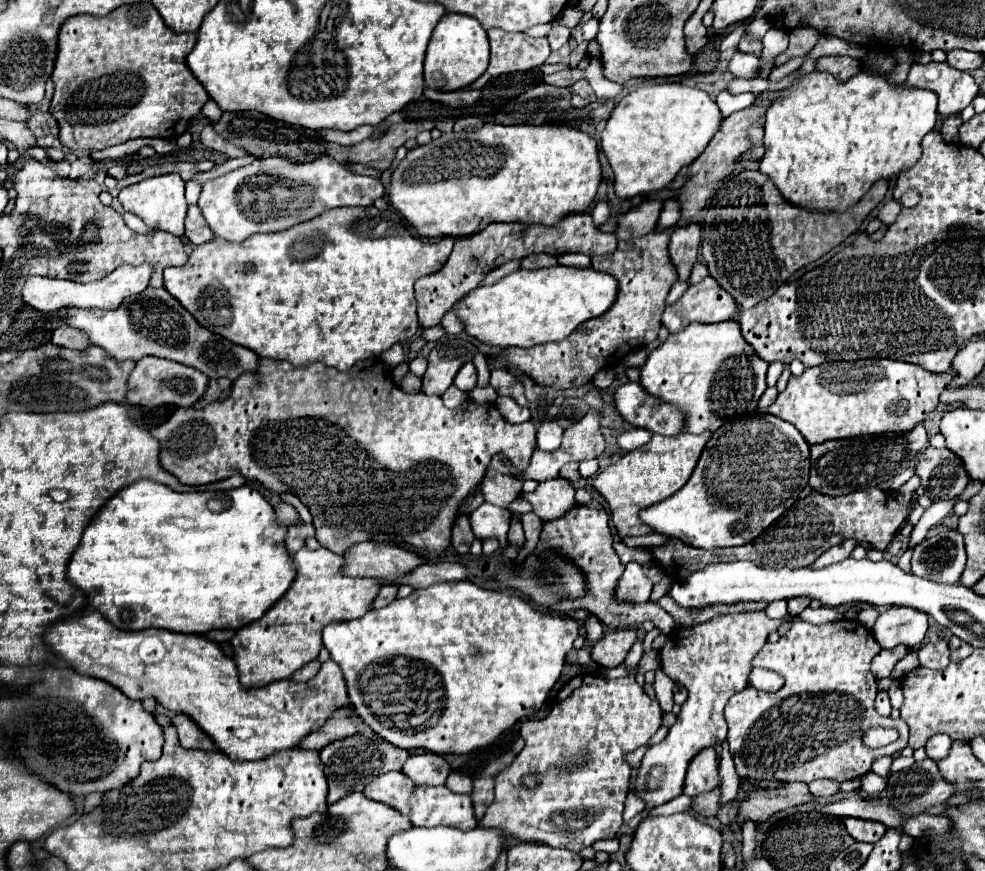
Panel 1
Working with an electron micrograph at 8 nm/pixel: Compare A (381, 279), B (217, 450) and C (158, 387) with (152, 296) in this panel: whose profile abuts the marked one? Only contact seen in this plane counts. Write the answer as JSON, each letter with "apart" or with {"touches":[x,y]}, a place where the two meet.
{"A":{"touches":[206,327]},"B":{"touches":[248,370]},"C":{"touches":[175,361]}}

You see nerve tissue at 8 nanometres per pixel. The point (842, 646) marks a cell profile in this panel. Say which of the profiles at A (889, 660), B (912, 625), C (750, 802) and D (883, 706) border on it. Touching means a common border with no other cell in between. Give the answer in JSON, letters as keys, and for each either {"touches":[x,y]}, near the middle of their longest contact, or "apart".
{"A":{"touches":[870,663]},"B":{"touches":[875,640]},"C":{"touches":[796,781]},"D":{"touches":[874,703]}}

